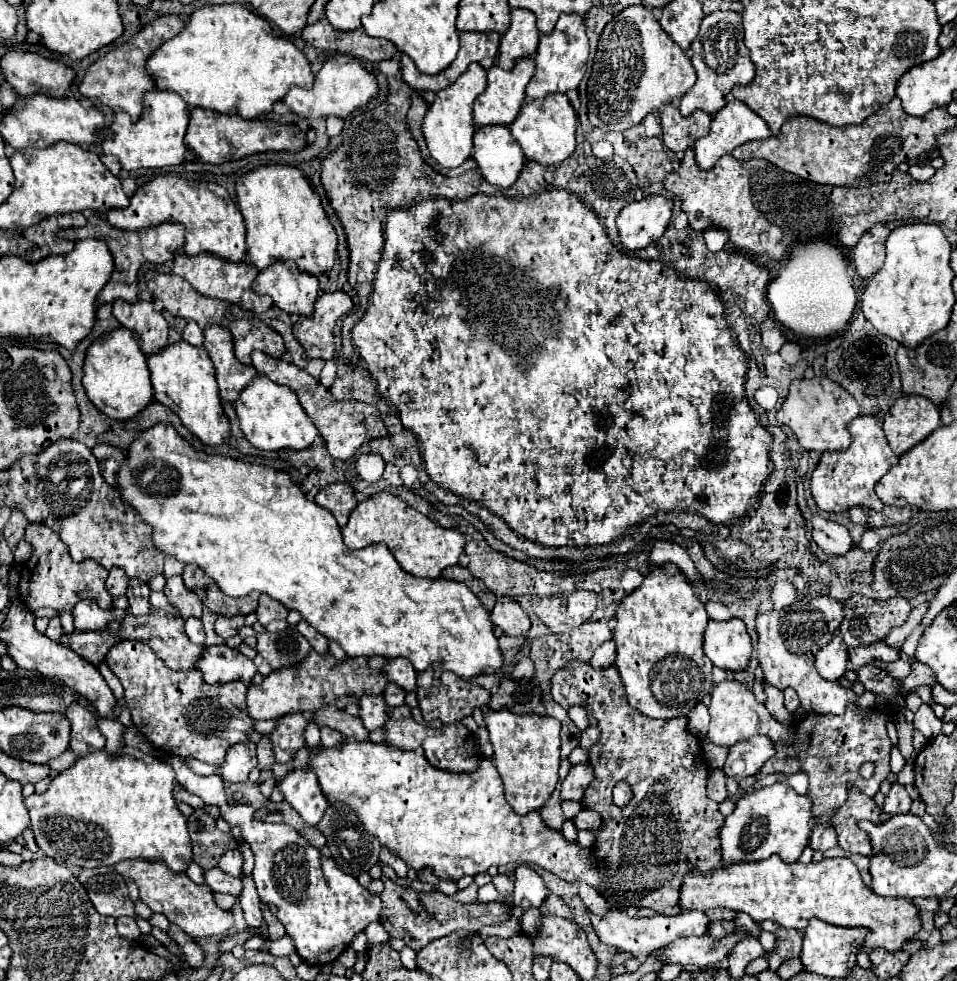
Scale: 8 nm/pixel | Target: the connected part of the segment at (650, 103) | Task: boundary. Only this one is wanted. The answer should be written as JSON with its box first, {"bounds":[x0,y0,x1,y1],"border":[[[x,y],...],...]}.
{"bounds":[588,6,696,132],"border":[[[634,6],[606,24],[588,82],[590,124],[606,132],[624,132],[638,126],[646,114],[682,98],[696,82],[696,72],[682,48],[662,32],[650,8]]]}

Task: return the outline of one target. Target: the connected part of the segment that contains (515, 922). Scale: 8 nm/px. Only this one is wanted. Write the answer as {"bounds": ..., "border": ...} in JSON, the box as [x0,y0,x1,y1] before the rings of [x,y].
{"bounds":[479,916,522,940],"border":[[[512,916],[510,919],[499,925],[484,926],[484,928],[482,928],[479,931],[479,935],[483,940],[485,940],[490,936],[509,938],[517,934],[520,934],[521,932],[522,932],[521,921]]]}

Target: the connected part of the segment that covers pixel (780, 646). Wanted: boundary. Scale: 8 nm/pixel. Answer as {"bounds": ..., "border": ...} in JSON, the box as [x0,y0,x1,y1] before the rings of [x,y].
{"bounds":[756,596,875,714],"border":[[[828,596],[802,598],[796,604],[782,608],[780,612],[772,610],[756,618],[756,632],[758,632],[756,650],[766,682],[780,690],[792,686],[798,692],[802,708],[810,714],[828,714],[828,712],[842,714],[848,702],[856,704],[860,709],[875,706],[874,692],[865,691],[861,696],[857,696],[852,690],[842,688],[838,682],[824,680],[814,666],[816,652],[830,642],[832,634],[840,628],[842,620],[844,620],[842,604]]]}

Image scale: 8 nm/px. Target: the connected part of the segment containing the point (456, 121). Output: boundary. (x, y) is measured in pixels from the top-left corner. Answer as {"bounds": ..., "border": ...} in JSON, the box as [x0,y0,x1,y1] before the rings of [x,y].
{"bounds":[422,64,486,168],"border":[[[470,64],[468,70],[446,90],[440,90],[436,94],[434,104],[430,104],[422,132],[428,144],[428,150],[432,158],[444,166],[444,168],[458,168],[472,152],[472,136],[476,132],[474,118],[472,118],[472,104],[474,100],[486,90],[486,70],[480,64]]]}

